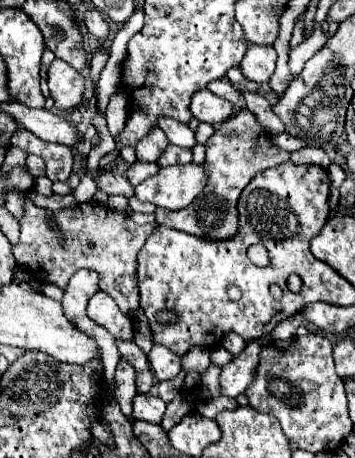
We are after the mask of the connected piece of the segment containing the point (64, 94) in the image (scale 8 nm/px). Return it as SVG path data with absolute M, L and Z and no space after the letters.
M55 59L49 67L47 77L51 97L59 111L73 111L81 105L85 91L83 75L77 73L69 63L65 63L63 59Z

